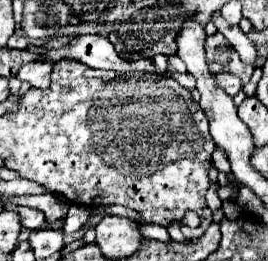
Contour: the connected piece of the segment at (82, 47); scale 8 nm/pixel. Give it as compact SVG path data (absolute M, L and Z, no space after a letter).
M78 36L68 46L60 50L46 52L46 58L58 62L62 58L74 58L78 62L86 62L90 68L116 70L116 72L154 72L162 76L170 76L170 72L160 72L154 60L124 60L116 54L114 44L104 36Z

